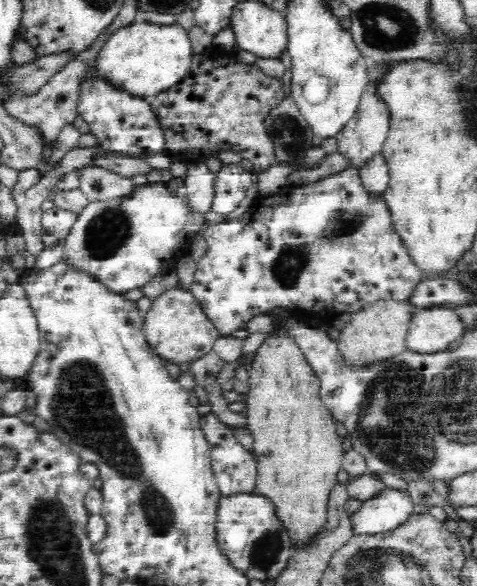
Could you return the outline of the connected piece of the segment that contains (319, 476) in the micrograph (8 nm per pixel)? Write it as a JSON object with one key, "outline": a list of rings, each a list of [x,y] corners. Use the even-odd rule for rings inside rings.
{"outline":[[[268,332],[254,352],[250,370],[250,392],[245,403],[248,431],[252,434],[257,462],[254,492],[264,494],[276,506],[276,515],[291,533],[294,545],[303,544],[320,531],[327,510],[330,490],[336,485],[336,474],[341,468],[342,439],[336,432],[336,422],[320,398],[321,382],[308,363],[296,336],[290,332]]]}

